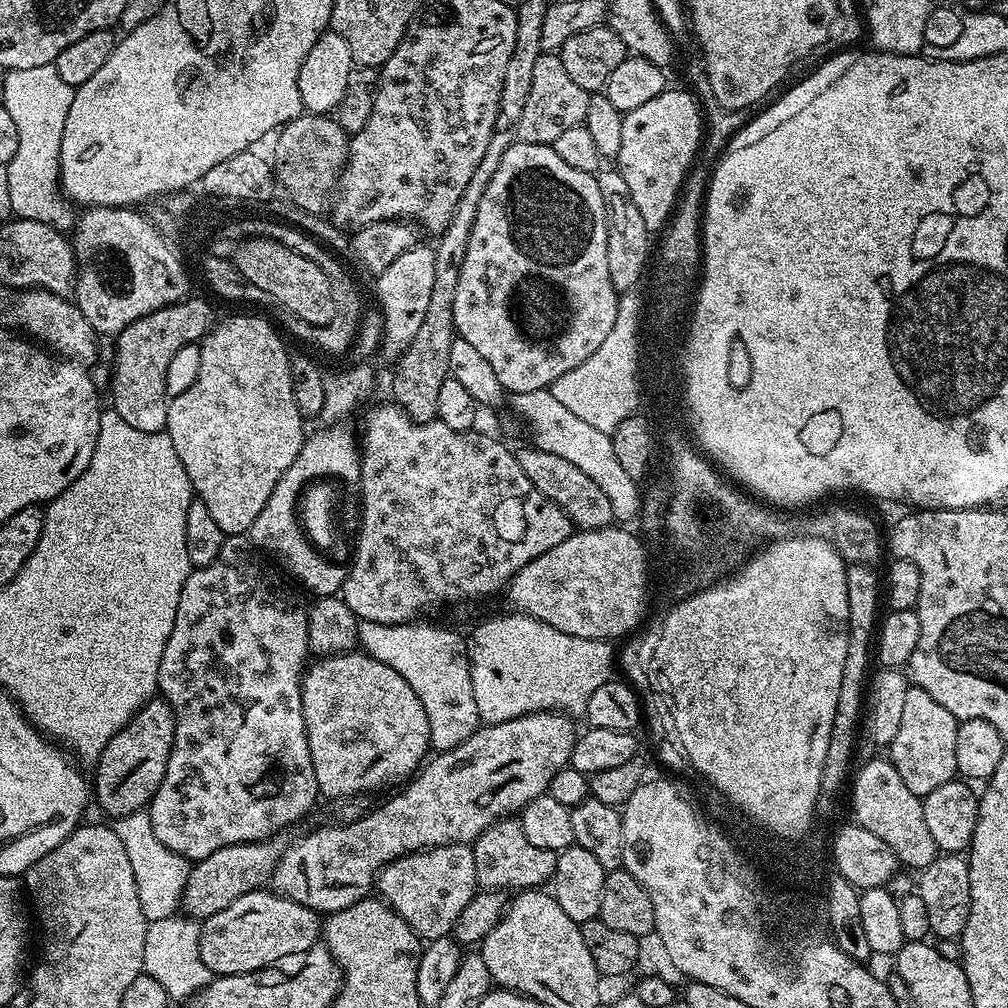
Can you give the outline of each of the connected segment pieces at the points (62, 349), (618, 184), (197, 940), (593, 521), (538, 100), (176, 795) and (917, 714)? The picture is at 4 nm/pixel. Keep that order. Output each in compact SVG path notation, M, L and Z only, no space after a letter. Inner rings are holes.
M30 288L21 291L13 299L6 311L6 318L13 324L9 324L13 329L35 338L45 349L51 350L61 358L75 360L85 366L91 365L97 359L98 334L94 326L86 322L82 310L78 310L71 299L56 296L53 292L41 288Z
M601 170L595 173L598 191L602 193L602 202L606 210L606 266L610 270L610 282L614 282L617 293L633 291L635 285L644 276L644 267L648 264L648 240L650 234L646 230L646 222L642 222L642 214L638 214L638 206L634 206L634 198L630 198L630 190L626 186L626 178L622 178L619 170Z
M185 916L153 920L148 925L143 946L144 972L161 982L171 999L187 1000L214 978L214 974L202 960L200 925L199 921Z
M535 446L518 448L515 453L516 461L521 466L523 473L530 478L534 488L544 497L550 498L556 505L561 506L563 512L570 517L577 529L588 531L609 527L613 523L612 504L606 493L573 463Z
M544 52L534 65L530 95L522 109L522 119L518 121L517 141L521 144L551 146L554 138L559 138L565 130L584 123L589 95L589 92L582 90L582 86L577 86L571 80L570 74L566 74L566 66L562 66L560 55L556 52Z
M241 534L227 537L222 550L218 550L218 558L214 558L210 566L192 568L182 586L182 598L178 598L178 614L174 618L174 630L170 630L166 650L162 650L162 666L158 670L159 695L176 714L174 742L170 750L166 774L162 778L162 786L158 786L147 811L150 814L150 822L154 826L154 834L162 842L162 846L170 846L174 854L184 856L189 862L206 858L214 854L214 850L222 850L222 846L253 844L283 833L285 831L283 828L287 824L298 823L315 806L316 800L318 801L318 789L310 758L300 693L300 682L310 660L309 605L303 604L299 596L301 593L295 587L288 588L287 583L289 584L289 581L253 546L251 539Z
M915 686L906 690L898 734L894 734L890 745L890 759L898 770L898 778L902 778L910 794L923 798L930 794L930 790L938 790L938 786L946 786L946 782L957 779L958 758L954 755L958 739L957 723L956 716L950 714L946 706L934 702L926 690Z

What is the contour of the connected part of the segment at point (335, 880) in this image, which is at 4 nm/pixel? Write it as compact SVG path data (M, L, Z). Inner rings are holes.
M554 711L534 712L530 716L519 716L513 720L507 720L506 722L484 724L477 732L470 734L470 738L466 738L466 742L462 742L454 750L433 755L431 759L419 769L418 774L413 775L411 779L399 789L401 792L386 801L381 808L376 809L374 812L372 812L372 810L367 811L364 815L359 816L357 820L339 822L340 824L328 824L325 828L316 828L313 832L306 833L301 840L296 840L293 844L291 841L291 843L285 847L278 866L274 866L270 881L271 891L275 892L277 896L285 896L288 900L293 900L302 906L306 906L314 913L331 914L338 910L346 910L350 906L354 906L354 902L365 899L365 897L371 893L368 892L371 888L373 891L382 869L392 860L397 860L411 852L422 852L425 848L437 848L438 846L446 846L447 844L472 844L491 824L519 813L520 809L527 806L530 802L534 802L534 798L545 795L550 786L550 782L554 782L554 774L558 774L558 770L569 767L572 751L574 750L574 742L578 735L578 728L575 728L572 723L574 723L574 720L571 715Z

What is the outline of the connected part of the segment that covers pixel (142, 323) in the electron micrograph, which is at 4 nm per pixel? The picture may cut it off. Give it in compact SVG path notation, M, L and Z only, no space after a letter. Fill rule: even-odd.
M185 298L162 310L154 310L117 332L116 357L110 360L111 407L130 426L147 432L162 432L168 426L168 371L172 359L187 344L195 345L214 327L212 308L204 300Z

